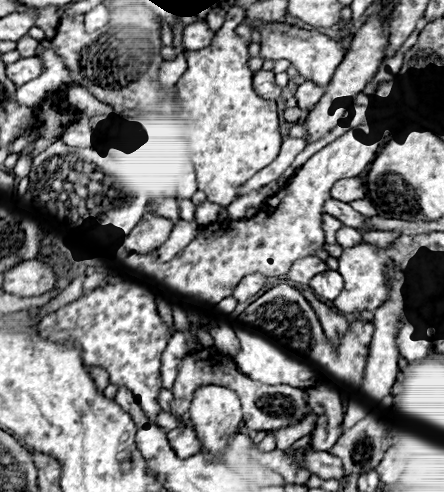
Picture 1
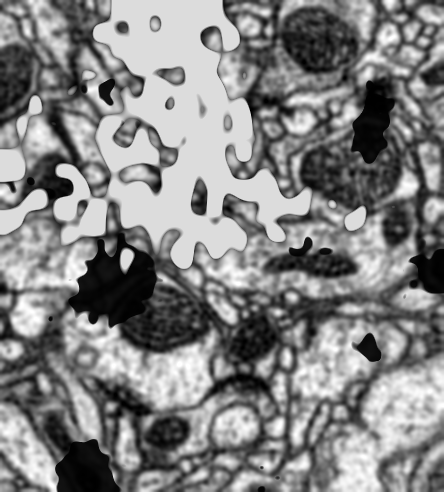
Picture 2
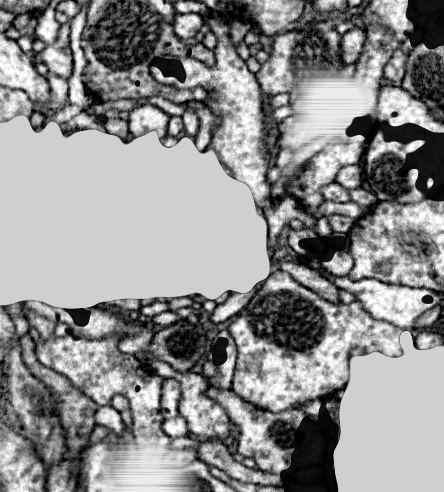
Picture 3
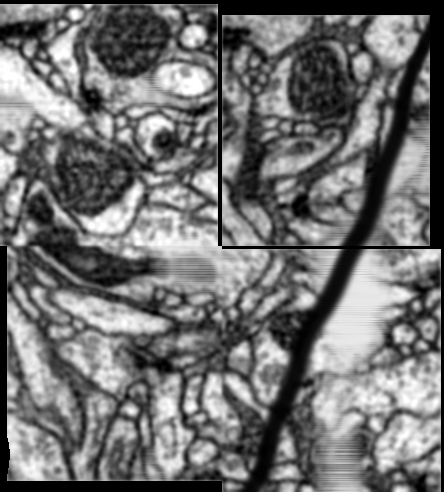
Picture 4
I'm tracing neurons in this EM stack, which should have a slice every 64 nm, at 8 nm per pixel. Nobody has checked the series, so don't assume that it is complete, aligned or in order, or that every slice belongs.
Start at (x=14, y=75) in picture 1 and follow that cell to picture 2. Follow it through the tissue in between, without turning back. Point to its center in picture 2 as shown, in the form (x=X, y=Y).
(x=407, y=54)

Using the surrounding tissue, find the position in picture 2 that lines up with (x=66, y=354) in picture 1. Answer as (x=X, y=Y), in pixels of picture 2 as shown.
(x=383, y=367)

